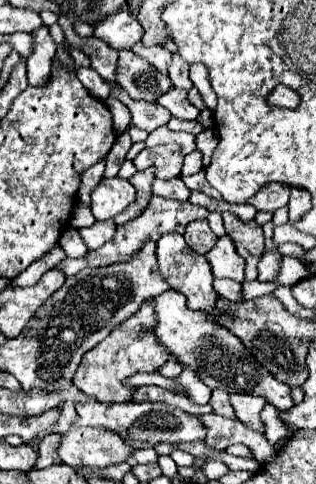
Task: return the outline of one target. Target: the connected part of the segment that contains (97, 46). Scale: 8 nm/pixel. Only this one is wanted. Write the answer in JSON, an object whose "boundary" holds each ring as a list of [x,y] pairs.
{"boundary":[[[59,16],[57,23],[61,26],[64,37],[71,48],[77,48],[86,52],[91,60],[91,67],[94,68],[102,78],[108,78],[114,86],[118,86],[115,80],[118,52],[112,50],[106,42],[97,38],[82,38],[72,26],[72,22],[65,16]]]}

